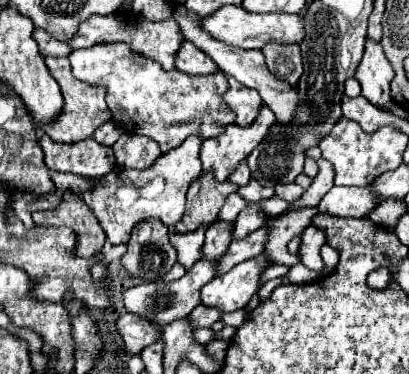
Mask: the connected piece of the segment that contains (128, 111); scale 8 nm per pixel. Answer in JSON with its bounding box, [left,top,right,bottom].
[68,44,234,154]

